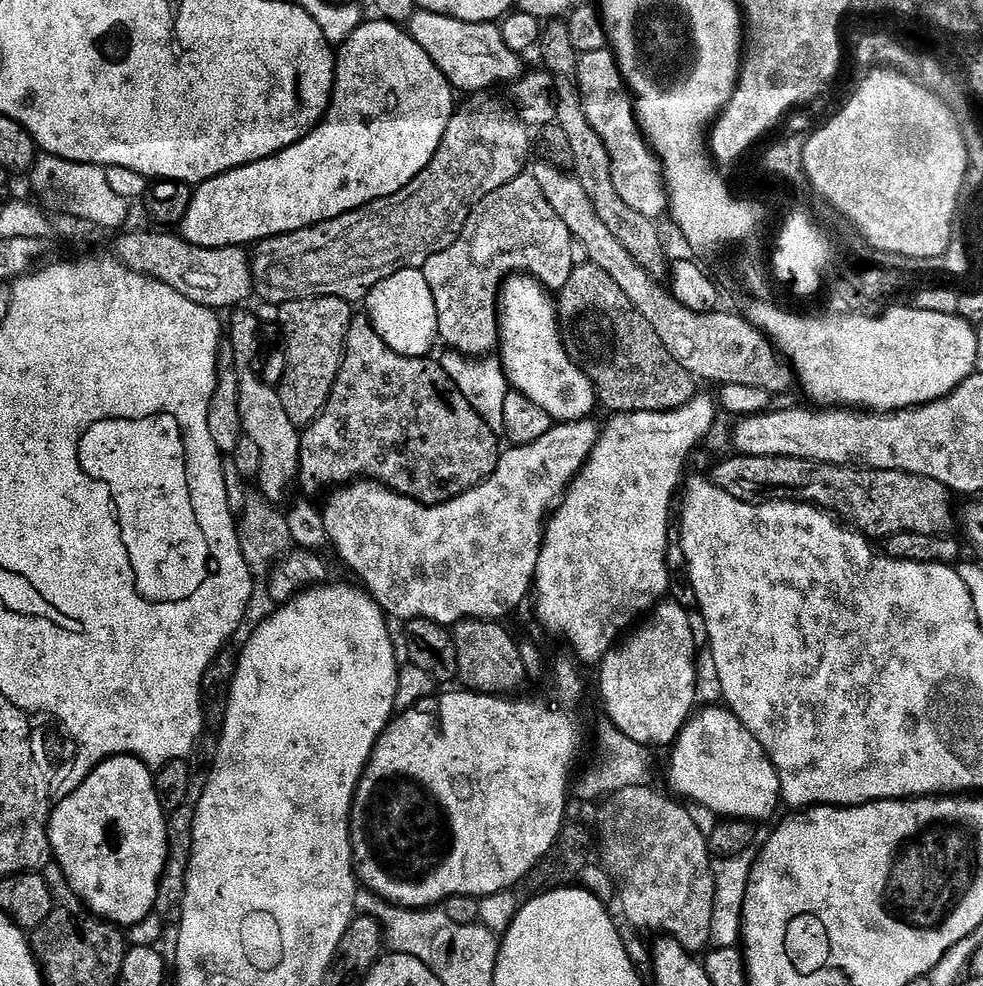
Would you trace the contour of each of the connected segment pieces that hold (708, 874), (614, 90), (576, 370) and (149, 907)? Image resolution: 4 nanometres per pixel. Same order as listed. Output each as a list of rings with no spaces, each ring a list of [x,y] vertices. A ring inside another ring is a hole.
[[[627,787],[599,805],[598,852],[600,848],[604,855],[603,867],[615,884],[615,895],[625,918],[644,932],[660,932],[656,934],[676,940],[687,952],[700,954],[712,943],[710,914],[714,914],[714,857],[708,851],[708,838],[694,826],[689,809],[667,795],[659,796],[653,788]]]
[[[607,47],[595,50],[594,53],[586,53],[579,57],[577,62],[578,86],[581,90],[581,98],[584,103],[586,117],[590,126],[598,132],[610,154],[610,165],[613,166],[613,178],[615,189],[619,196],[633,210],[645,215],[653,221],[659,221],[659,216],[669,211],[668,189],[664,183],[664,167],[660,165],[660,158],[652,151],[651,144],[646,142],[646,137],[640,128],[640,121],[636,119],[636,109],[631,92],[628,91],[623,76],[620,74],[620,65],[615,56]]]
[[[513,274],[505,280],[500,290],[498,311],[500,313],[498,356],[504,365],[509,385],[526,398],[530,398],[530,401],[540,406],[542,410],[546,410],[546,414],[552,416],[553,421],[567,422],[591,417],[592,411],[598,408],[596,391],[592,379],[564,348],[564,338],[558,319],[558,304],[553,293],[532,276]]]
[[[112,756],[108,760],[103,760],[93,772],[89,772],[88,777],[74,791],[67,793],[63,799],[64,801],[57,808],[55,805],[51,809],[48,817],[48,842],[55,863],[60,865],[61,870],[64,871],[64,876],[68,879],[68,885],[72,887],[72,896],[75,899],[80,899],[88,907],[85,909],[91,915],[107,920],[108,923],[115,924],[124,930],[131,928],[135,923],[142,922],[147,915],[155,913],[158,882],[162,878],[162,870],[166,866],[166,858],[168,857],[168,822],[164,807],[158,802],[153,769],[147,768],[134,756]]]

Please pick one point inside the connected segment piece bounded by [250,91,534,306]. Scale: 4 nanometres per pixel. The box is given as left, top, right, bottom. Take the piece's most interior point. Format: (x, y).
(345, 258)

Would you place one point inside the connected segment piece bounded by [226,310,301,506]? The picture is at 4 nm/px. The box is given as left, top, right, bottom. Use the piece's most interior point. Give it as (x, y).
(266, 425)

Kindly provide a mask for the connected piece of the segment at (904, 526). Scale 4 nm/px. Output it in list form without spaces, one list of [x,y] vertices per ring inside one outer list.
[[[732,454],[729,460],[722,461],[713,472],[710,472],[710,476],[719,488],[726,490],[726,494],[730,494],[747,504],[767,501],[769,499],[768,492],[777,492],[775,494],[777,497],[794,500],[802,504],[811,504],[814,508],[822,508],[835,514],[845,525],[864,533],[869,538],[877,538],[876,536],[890,538],[896,532],[942,536],[953,531],[953,493],[942,482],[934,482],[934,478],[915,476],[909,472],[862,468],[847,464],[817,464],[815,460],[799,460],[789,456],[741,456]]]

